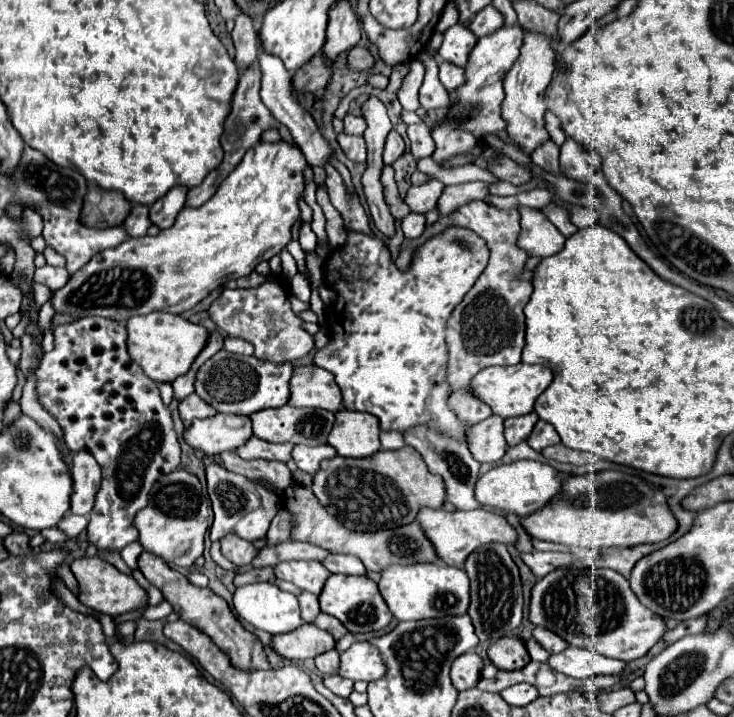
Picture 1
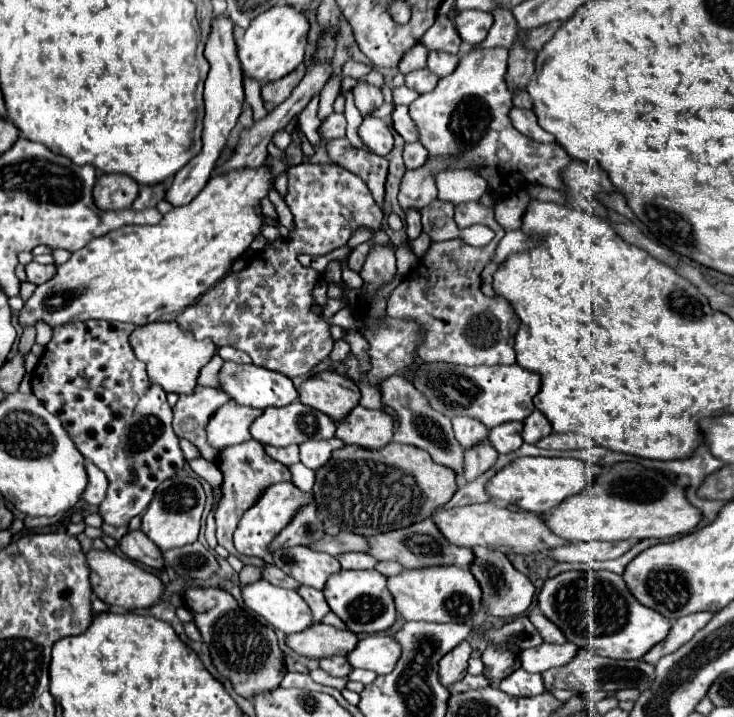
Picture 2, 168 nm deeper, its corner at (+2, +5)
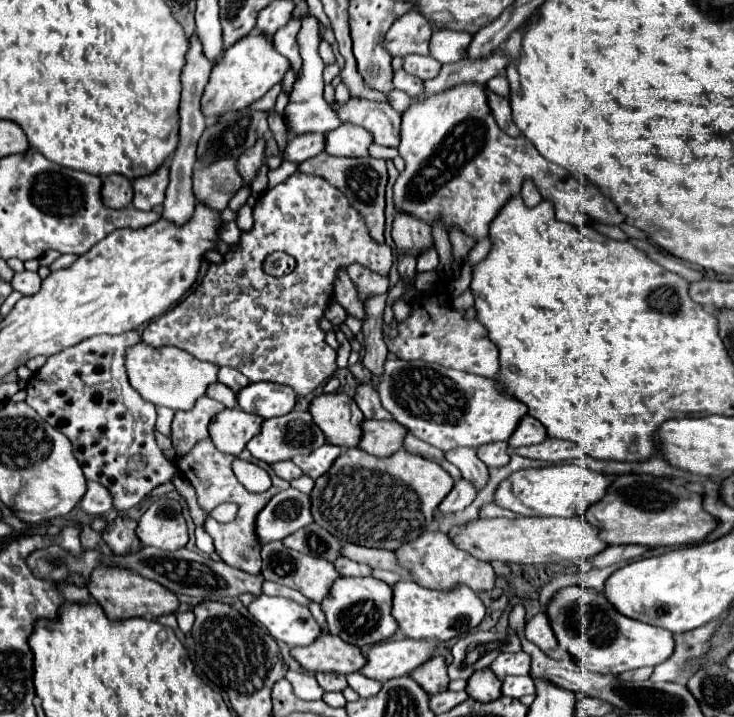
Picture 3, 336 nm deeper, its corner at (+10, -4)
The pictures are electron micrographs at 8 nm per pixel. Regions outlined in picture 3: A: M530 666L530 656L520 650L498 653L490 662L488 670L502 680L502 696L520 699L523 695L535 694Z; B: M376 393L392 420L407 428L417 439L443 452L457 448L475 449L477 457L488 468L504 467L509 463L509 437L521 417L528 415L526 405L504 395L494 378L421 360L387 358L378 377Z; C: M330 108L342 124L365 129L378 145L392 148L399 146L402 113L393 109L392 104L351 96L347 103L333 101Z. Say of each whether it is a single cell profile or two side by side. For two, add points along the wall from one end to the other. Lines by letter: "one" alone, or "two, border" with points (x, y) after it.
A: two, border (529, 675), (507, 675), (502, 680)
B: two, border (507, 442), (502, 440), (482, 444), (476, 450)
C: one

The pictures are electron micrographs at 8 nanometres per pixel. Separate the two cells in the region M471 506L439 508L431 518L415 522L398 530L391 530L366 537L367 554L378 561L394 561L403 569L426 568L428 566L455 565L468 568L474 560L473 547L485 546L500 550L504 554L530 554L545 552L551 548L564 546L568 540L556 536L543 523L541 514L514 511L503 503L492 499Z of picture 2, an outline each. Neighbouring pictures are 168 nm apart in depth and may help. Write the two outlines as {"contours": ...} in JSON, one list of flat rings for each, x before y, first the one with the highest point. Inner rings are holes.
{"contours":[[[492,499,485,503,474,503,471,506,454,508,439,508,432,515,433,522,442,536,454,546,473,549,474,546,485,546,493,550,500,550,504,554,530,554,545,552,551,548,564,546,568,540,556,536,543,523,541,514,514,511,503,503]],[[431,518,415,522,398,530,391,530,375,536,366,537,368,543,367,554,378,561,394,561,401,564,403,569,426,568,428,566,455,565,468,568,474,560,470,548,450,544]]]}

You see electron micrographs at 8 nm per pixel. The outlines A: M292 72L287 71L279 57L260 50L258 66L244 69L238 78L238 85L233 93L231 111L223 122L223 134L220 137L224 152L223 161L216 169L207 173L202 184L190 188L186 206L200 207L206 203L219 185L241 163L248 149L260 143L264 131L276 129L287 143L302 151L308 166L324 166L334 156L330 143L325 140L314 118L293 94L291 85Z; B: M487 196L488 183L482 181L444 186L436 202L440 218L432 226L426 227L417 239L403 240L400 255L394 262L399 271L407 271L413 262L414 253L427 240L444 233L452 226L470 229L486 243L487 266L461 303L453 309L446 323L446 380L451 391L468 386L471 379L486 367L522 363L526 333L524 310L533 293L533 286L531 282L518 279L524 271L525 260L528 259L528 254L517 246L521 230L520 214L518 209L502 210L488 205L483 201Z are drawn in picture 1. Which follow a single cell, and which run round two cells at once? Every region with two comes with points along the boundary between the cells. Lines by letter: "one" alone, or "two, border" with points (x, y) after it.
A: two, border (258, 65), (261, 75), (259, 85), (260, 99), (274, 117), (287, 127), (298, 146)
B: two, border (482, 200), (471, 200), (462, 204), (450, 214), (440, 217)

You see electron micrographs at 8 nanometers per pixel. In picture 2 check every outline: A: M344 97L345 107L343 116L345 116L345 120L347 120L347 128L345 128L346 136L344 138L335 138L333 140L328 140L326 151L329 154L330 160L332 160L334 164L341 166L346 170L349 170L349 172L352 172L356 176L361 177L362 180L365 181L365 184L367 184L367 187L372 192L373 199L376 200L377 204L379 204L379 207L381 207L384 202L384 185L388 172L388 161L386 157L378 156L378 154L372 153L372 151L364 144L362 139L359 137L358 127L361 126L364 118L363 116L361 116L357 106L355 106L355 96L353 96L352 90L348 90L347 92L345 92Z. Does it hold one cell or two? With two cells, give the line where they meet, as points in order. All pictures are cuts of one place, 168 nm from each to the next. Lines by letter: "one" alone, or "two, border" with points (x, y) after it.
A: two, border (345, 136), (355, 147), (371, 153)

